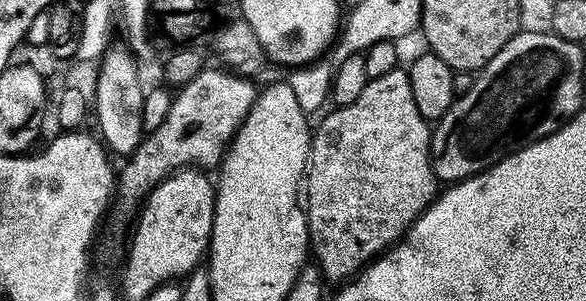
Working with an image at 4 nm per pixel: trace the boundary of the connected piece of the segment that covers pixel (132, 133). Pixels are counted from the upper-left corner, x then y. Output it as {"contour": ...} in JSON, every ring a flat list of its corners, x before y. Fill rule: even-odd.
{"contour":[[109,46,100,56,98,60,100,72,96,75,96,99,94,95,94,119,96,115,97,127,95,130,105,148,113,156,121,155,121,157,134,154,140,140,146,134,142,125,144,91,142,81,139,79,138,59,127,46,124,47]]}

